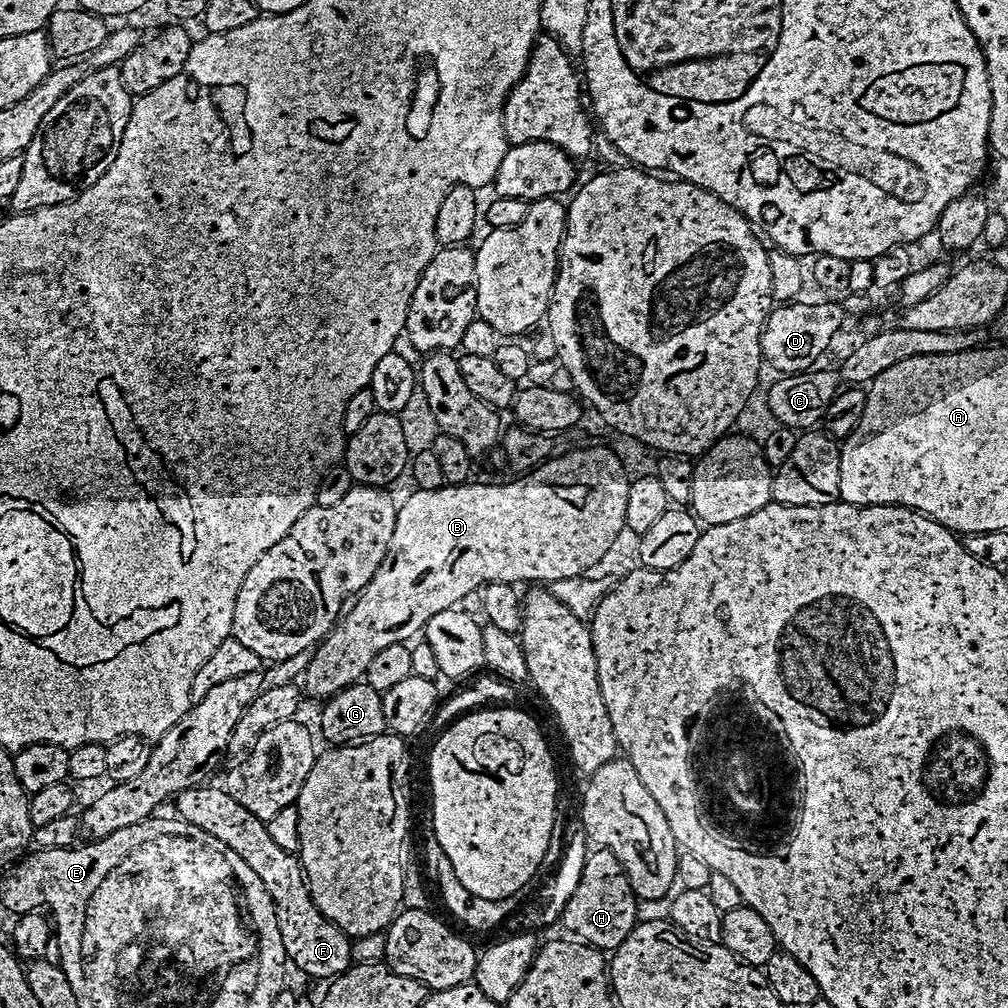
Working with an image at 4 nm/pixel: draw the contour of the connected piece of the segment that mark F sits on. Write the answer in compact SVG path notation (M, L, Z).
M197 786L179 792L174 798L175 815L190 826L198 826L198 830L206 830L206 834L214 834L218 842L226 842L226 846L230 846L230 850L234 850L234 854L258 874L276 907L284 954L291 963L293 960L306 975L324 981L347 972L353 963L352 940L317 910L308 891L304 870L300 867L299 855L282 850L282 846L270 838L267 823L250 814L242 802L234 802L227 787L208 787Z

